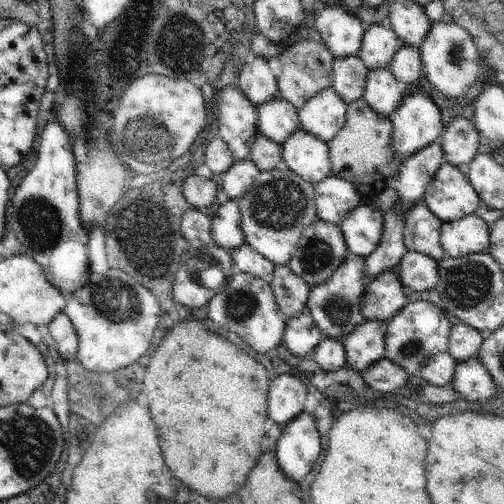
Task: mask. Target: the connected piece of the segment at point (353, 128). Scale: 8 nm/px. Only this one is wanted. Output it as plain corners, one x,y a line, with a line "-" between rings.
362,99
352,102
347,109
344,127
327,144
331,161
331,174
350,182
363,199
393,187
397,183
400,164
391,146
393,125
390,118
380,117

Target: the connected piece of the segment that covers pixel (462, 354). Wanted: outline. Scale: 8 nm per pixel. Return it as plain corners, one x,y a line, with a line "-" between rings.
460,322
450,332
447,352
458,363
478,357
485,336
486,334

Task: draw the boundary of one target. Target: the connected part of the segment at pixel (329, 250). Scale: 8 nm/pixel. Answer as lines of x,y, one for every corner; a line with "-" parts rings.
318,219
304,230
288,266
308,287
316,287
327,282
345,264
348,254
339,226

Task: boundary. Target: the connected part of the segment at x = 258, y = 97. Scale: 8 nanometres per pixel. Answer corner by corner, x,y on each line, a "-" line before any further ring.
250,56
237,76
237,88
254,107
258,108
279,98
277,80
270,70
268,60

